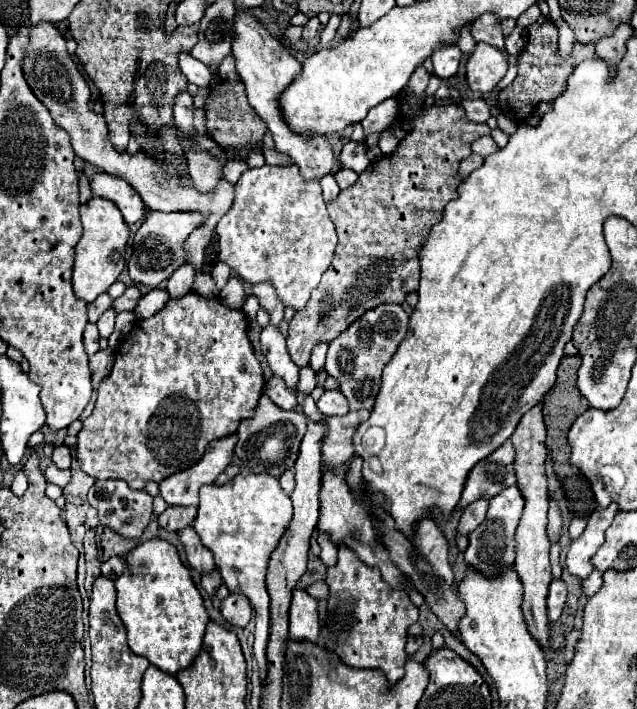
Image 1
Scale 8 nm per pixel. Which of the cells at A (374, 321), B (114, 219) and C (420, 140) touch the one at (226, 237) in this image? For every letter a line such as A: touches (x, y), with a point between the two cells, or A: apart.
A: apart
B: apart
C: touches (331, 259)

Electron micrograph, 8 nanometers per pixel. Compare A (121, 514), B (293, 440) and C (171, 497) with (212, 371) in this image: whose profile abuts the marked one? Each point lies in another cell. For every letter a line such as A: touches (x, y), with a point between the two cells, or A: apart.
A: touches (121, 480)
B: touches (249, 415)
C: touches (199, 459)

